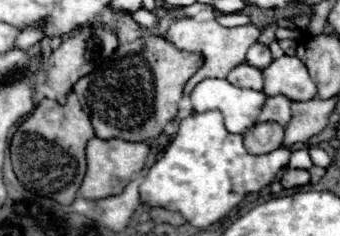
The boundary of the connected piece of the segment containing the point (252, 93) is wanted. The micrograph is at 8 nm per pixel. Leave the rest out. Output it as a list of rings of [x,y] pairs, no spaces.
[[[207,78],[199,82],[191,92],[195,112],[219,110],[223,114],[225,128],[233,134],[245,134],[257,124],[257,116],[267,96],[257,90],[237,88],[227,80]]]

